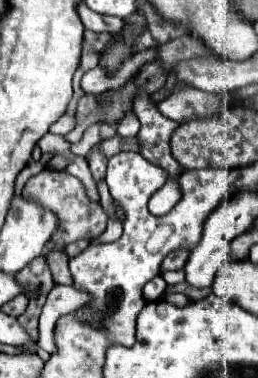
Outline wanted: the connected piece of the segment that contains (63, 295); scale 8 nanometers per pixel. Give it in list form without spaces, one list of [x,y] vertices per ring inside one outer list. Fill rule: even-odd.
[[[56,284],[50,294],[48,294],[48,300],[42,308],[42,314],[40,314],[40,326],[38,326],[38,346],[44,348],[48,354],[54,352],[54,340],[50,338],[50,332],[54,330],[54,324],[60,316],[68,314],[68,312],[74,312],[76,308],[80,308],[84,302],[88,300],[88,296],[84,296],[82,292],[74,292],[72,286],[60,286]]]

